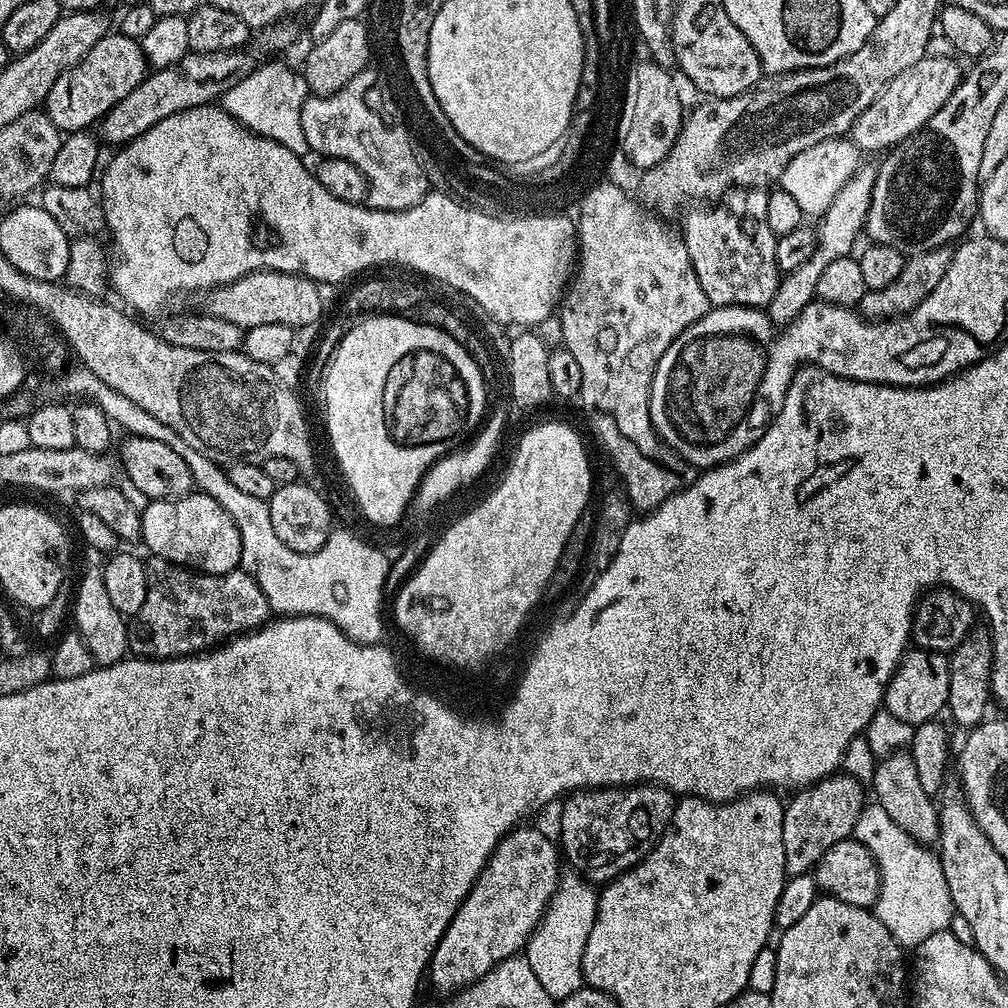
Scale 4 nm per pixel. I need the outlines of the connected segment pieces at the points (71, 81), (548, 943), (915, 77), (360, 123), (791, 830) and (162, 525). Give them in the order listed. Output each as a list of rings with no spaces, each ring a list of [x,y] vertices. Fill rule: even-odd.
[[[119,34],[103,36],[101,40],[94,42],[94,47],[90,54],[86,54],[86,58],[63,72],[58,82],[50,86],[50,94],[42,105],[43,111],[48,113],[50,122],[54,122],[61,133],[71,134],[91,129],[104,119],[104,115],[115,104],[122,102],[122,98],[126,98],[126,94],[134,90],[134,86],[142,83],[149,71],[150,65],[140,48],[140,41]]]
[[[571,870],[565,871],[543,918],[528,939],[526,949],[530,967],[547,992],[567,994],[585,987],[582,954],[586,950],[586,938],[590,938],[590,930],[594,930],[597,910],[597,889],[583,876]]]
[[[924,55],[910,70],[902,70],[898,78],[894,78],[862,110],[862,114],[852,124],[850,139],[861,153],[880,152],[891,150],[904,140],[915,136],[921,128],[928,124],[938,110],[954,94],[954,90],[960,85],[962,79],[962,68],[956,65],[957,61],[950,57],[932,57]],[[884,148],[884,149],[883,149]]]
[[[369,66],[358,74],[354,74],[354,78],[350,78],[350,82],[346,82],[346,86],[342,86],[342,90],[334,94],[309,95],[308,100],[302,106],[302,131],[306,133],[306,142],[313,153],[320,152],[316,154],[321,157],[346,158],[346,162],[354,162],[354,166],[362,170],[368,183],[367,207],[377,208],[383,212],[397,212],[422,202],[430,191],[430,181],[427,176],[420,175],[420,169],[412,159],[412,152],[408,149],[408,140],[405,140],[405,136],[401,132],[385,131],[380,121],[376,120],[376,117],[372,116],[368,108],[361,103],[361,97],[373,91],[377,84],[376,69]]]
[[[833,774],[816,784],[811,784],[809,788],[799,789],[793,795],[796,797],[785,803],[782,818],[782,850],[786,850],[786,873],[789,877],[809,875],[822,858],[822,854],[830,850],[830,846],[834,846],[834,842],[842,842],[852,836],[854,826],[858,822],[858,814],[862,814],[862,810],[866,807],[864,792],[866,796],[865,785],[854,777],[847,774]]]
[[[148,502],[143,505],[142,544],[153,556],[161,556],[171,564],[205,572],[207,576],[221,576],[240,568],[242,538],[238,526],[226,510],[215,502],[188,504],[189,502]]]

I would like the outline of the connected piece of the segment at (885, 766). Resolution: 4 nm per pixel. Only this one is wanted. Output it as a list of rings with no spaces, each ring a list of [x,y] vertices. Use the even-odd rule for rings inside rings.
[[[894,751],[883,757],[874,770],[870,792],[871,795],[872,792],[876,795],[875,803],[879,808],[886,810],[886,814],[890,814],[890,818],[894,818],[894,822],[898,822],[898,826],[902,826],[902,830],[906,830],[906,834],[913,836],[920,844],[932,846],[939,841],[940,813],[938,804],[934,797],[926,794],[926,790],[922,790],[911,751]]]

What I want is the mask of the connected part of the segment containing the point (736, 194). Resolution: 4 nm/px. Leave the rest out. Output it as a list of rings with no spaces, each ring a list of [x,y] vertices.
[[[730,188],[719,200],[707,206],[692,206],[684,216],[682,239],[690,254],[694,274],[706,290],[709,305],[717,308],[759,308],[763,309],[774,298],[782,279],[776,261],[776,237],[770,230],[766,208],[769,193],[762,188]]]

